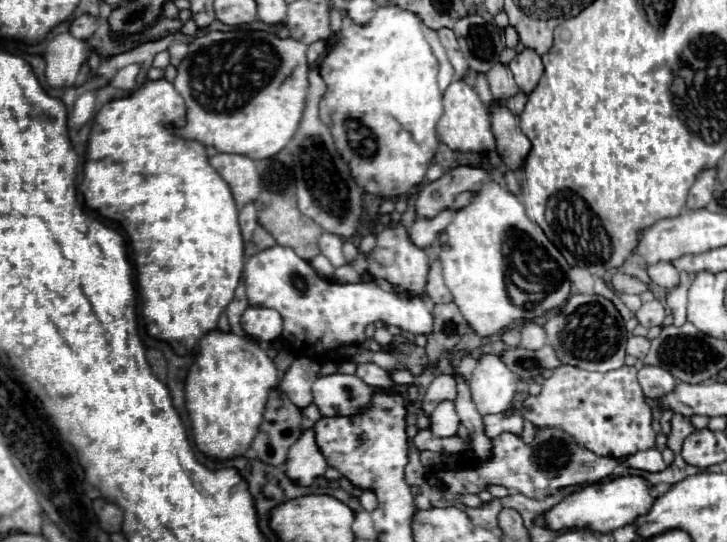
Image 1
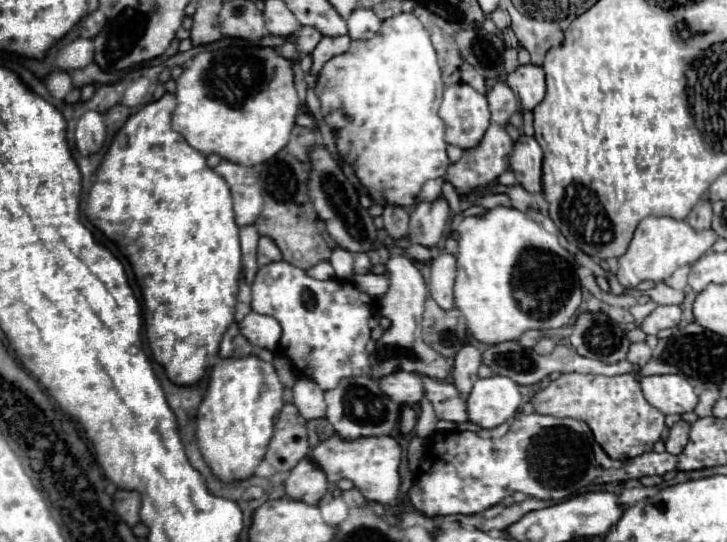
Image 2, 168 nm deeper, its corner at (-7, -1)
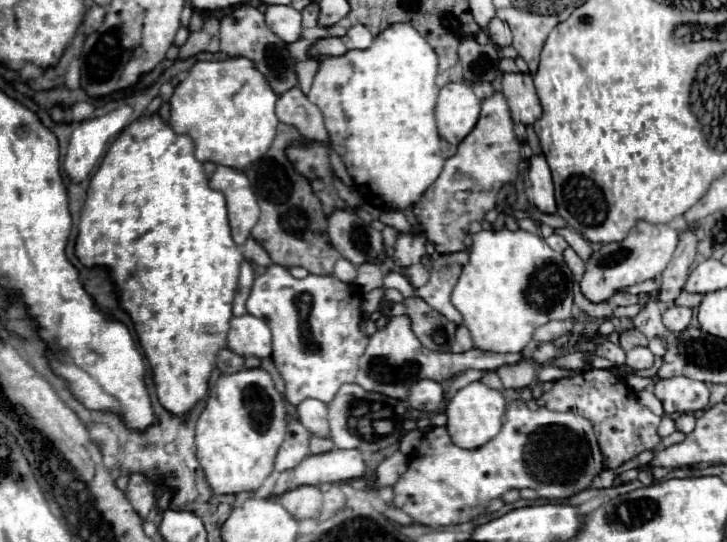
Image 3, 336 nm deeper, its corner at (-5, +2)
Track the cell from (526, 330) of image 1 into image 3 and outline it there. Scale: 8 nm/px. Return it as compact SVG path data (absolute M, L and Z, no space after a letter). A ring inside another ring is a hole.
M541 343L535 351L533 351L533 359L539 363L549 363L555 355L557 355L557 347L553 343Z

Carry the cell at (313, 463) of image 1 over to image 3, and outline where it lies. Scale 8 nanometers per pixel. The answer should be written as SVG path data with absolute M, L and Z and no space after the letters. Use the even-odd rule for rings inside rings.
M301 485L285 491L279 497L279 503L295 517L295 519L311 519L321 513L323 495L315 485Z

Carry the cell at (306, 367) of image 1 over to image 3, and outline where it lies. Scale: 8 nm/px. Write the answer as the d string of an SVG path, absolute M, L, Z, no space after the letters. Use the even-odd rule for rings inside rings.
M305 399L297 405L299 421L319 437L329 437L329 423L327 423L327 405L319 399Z

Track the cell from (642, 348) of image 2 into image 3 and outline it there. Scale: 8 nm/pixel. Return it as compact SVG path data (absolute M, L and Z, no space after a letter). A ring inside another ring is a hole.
M635 347L627 351L627 365L633 369L649 369L653 365L653 353L647 347Z

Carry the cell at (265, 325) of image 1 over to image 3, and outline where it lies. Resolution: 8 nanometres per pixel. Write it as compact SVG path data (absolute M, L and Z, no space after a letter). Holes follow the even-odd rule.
M241 315L231 319L227 333L227 347L243 357L269 357L271 355L271 329L265 319L255 315Z

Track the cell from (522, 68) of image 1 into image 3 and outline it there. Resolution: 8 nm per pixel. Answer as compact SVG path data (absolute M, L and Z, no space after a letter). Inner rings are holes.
M505 73L501 79L501 87L509 103L513 121L531 125L541 117L539 97L535 91L533 77L529 73Z

